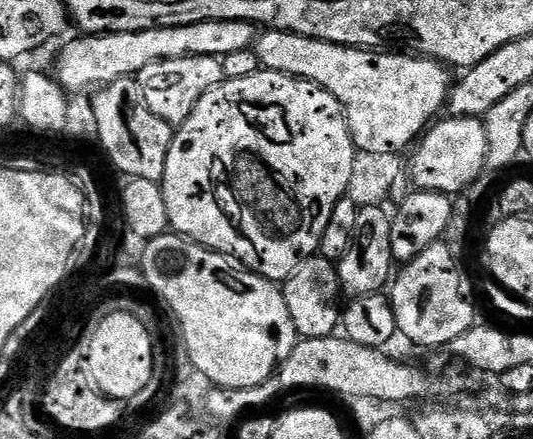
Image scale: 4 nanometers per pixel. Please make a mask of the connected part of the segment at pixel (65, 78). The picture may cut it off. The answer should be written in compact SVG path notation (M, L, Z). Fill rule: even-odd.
M201 21L197 25L181 25L180 27L174 27L173 29L149 29L148 31L134 31L133 33L113 33L112 35L83 35L78 38L79 39L73 40L59 55L59 72L57 72L57 78L64 91L68 93L87 90L90 92L92 89L104 87L107 83L112 83L118 79L138 76L139 71L145 69L145 65L149 65L153 61L161 61L162 59L180 59L186 55L189 57L213 57L214 59L219 59L229 53L241 53L241 49L251 47L252 44L256 42L257 27L256 24L246 23L245 21Z

